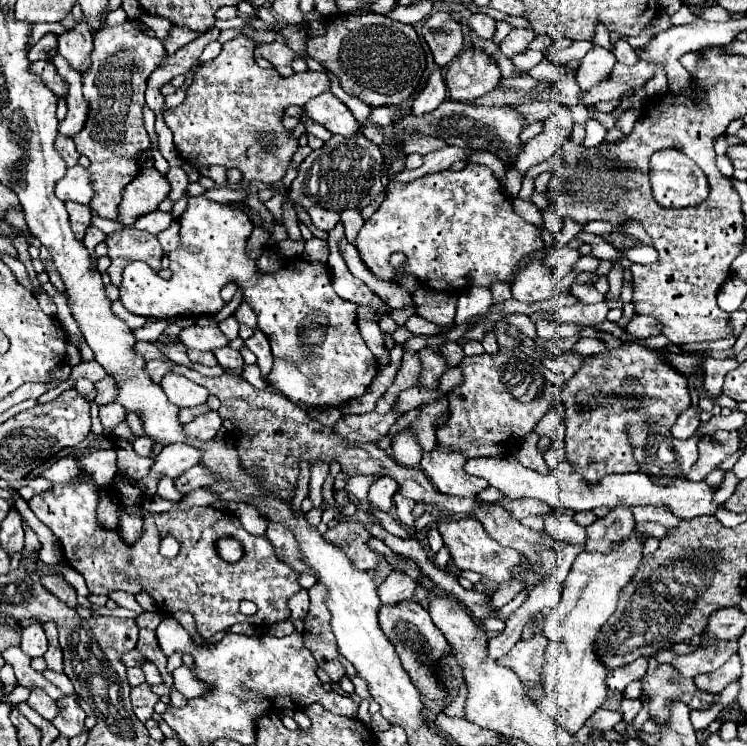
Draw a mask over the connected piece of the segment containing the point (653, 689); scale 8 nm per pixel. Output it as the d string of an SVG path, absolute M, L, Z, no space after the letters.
M648 660L648 674L642 678L642 694L650 696L650 718L664 724L670 716L670 700L682 700L692 710L704 710L714 702L712 694L700 692L690 678L680 676L670 664Z

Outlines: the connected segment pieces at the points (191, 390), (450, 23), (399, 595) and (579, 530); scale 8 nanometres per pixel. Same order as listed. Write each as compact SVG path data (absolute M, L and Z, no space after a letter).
M168 372L160 384L162 384L168 400L172 404L176 404L178 408L194 408L198 404L204 404L208 398L208 390L204 390L202 386L198 386L198 384L190 382L188 378L174 374L174 372Z
M436 12L426 18L422 36L432 50L434 62L442 68L462 52L462 28L446 12Z
M392 572L380 586L378 586L378 596L382 600L382 604L398 604L402 600L410 600L412 594L416 590L416 582L406 576L406 574L398 574Z
M548 510L544 514L544 530L548 534L552 534L554 538L558 540L566 540L566 542L574 542L574 544L582 544L586 542L586 534L584 534L584 528L578 526L572 516L564 514L564 512L558 512L558 510Z

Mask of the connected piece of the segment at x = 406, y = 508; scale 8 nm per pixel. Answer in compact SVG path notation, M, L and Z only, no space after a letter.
M400 492L394 496L394 502L396 502L396 514L398 514L398 520L400 520L410 532L414 532L414 516L412 516L412 508L416 506L416 502L406 500Z

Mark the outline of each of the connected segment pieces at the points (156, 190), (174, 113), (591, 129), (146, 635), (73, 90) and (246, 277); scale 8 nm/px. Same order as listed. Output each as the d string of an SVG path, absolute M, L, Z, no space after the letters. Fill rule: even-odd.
M142 168L140 174L124 188L118 222L132 226L140 214L148 214L158 208L158 204L168 196L168 180L156 172L156 168Z
M236 36L234 40L222 46L222 52L206 62L196 74L186 90L186 100L174 108L164 112L164 122L174 134L174 146L182 160L190 162L194 168L202 166L224 166L238 168L244 174L244 180L260 180L266 184L280 182L286 174L286 168L298 150L298 142L290 138L290 132L282 126L284 108L286 106L304 106L304 102L318 96L320 92L330 90L330 80L322 72L296 72L290 78L282 78L276 70L260 68L254 62L252 50L256 44L246 36Z
M590 118L590 120L588 120L588 124L586 124L586 138L584 138L582 146L584 146L584 148L598 146L600 142L604 142L604 136L606 136L604 126L602 126L598 120Z
M146 628L140 630L140 638L138 638L136 648L140 650L140 654L144 654L146 660L150 660L150 662L154 662L154 664L158 666L164 684L166 684L166 686L172 686L170 674L168 674L168 670L166 670L166 656L164 656L164 652L160 650L160 646L158 646L156 636L154 636L152 630L146 630Z
M56 54L52 58L56 70L60 72L60 76L68 82L68 96L66 96L66 104L68 104L68 114L66 120L58 126L58 132L64 136L74 136L76 132L80 132L84 128L84 122L88 118L88 102L82 96L82 86L80 86L80 74L68 66L68 62Z
M190 196L190 198L188 198L188 208L186 208L186 212L184 212L182 218L180 218L180 248L174 250L174 252L170 252L170 270L172 270L172 278L168 280L162 279L145 262L132 262L132 264L124 270L126 280L122 280L122 284L120 284L120 302L124 304L124 308L126 308L128 312L138 314L138 316L154 316L154 318L202 316L202 314L204 314L204 316L208 316L208 314L214 316L214 314L218 314L218 312L226 306L224 300L222 300L222 296L220 296L220 290L222 290L226 284L234 282L234 284L242 290L242 300L248 302L248 306L256 312L256 316L258 316L258 328L260 328L260 330L268 336L268 340L270 340L272 354L274 354L274 368L272 368L272 372L270 372L270 376L268 376L268 382L270 382L272 388L276 388L280 394L284 394L284 396L286 396L288 400L292 400L294 404L306 404L306 406L338 406L338 404L344 404L344 402L348 402L348 400L360 398L360 396L368 390L372 378L376 376L376 372L378 372L378 362L376 362L376 358L372 356L372 352L368 350L368 346L364 344L362 336L360 336L360 330L358 330L358 324L356 324L356 320L358 320L358 318L356 318L356 316L358 316L358 304L346 302L346 300L342 300L342 298L334 292L332 282L330 282L330 270L328 270L326 264L320 264L320 262L310 262L310 260L306 260L306 258L292 258L292 260L284 262L280 270L276 270L276 272L272 272L272 274L260 272L258 266L256 266L256 260L252 260L252 258L246 254L246 240L248 240L248 236L252 234L252 230L254 230L254 224L250 222L250 218L248 218L242 210L238 210L238 208L234 208L234 206L230 206L230 204L218 204L218 202L208 200L208 198L204 198L204 196L196 196L196 198ZM190 246L200 248L200 252L192 252Z

